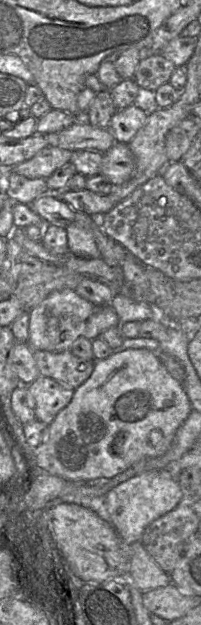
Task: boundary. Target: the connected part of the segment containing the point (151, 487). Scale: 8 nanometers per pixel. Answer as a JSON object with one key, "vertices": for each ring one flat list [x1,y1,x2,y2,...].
{"vertices":[[164,470,142,472,118,486,106,495,73,499,72,503,84,507,110,523,128,548,133,542,140,541,146,527,173,510,182,498,179,484]]}

